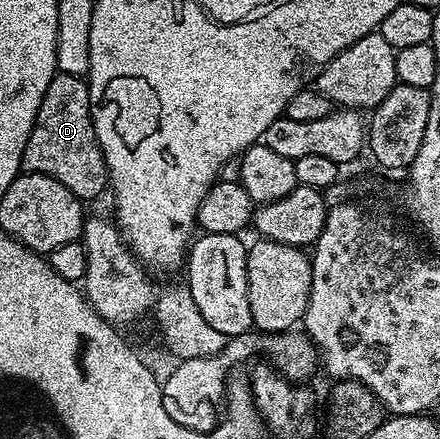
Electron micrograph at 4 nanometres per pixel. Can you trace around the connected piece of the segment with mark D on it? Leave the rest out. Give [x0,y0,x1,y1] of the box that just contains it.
[22,72,107,200]

